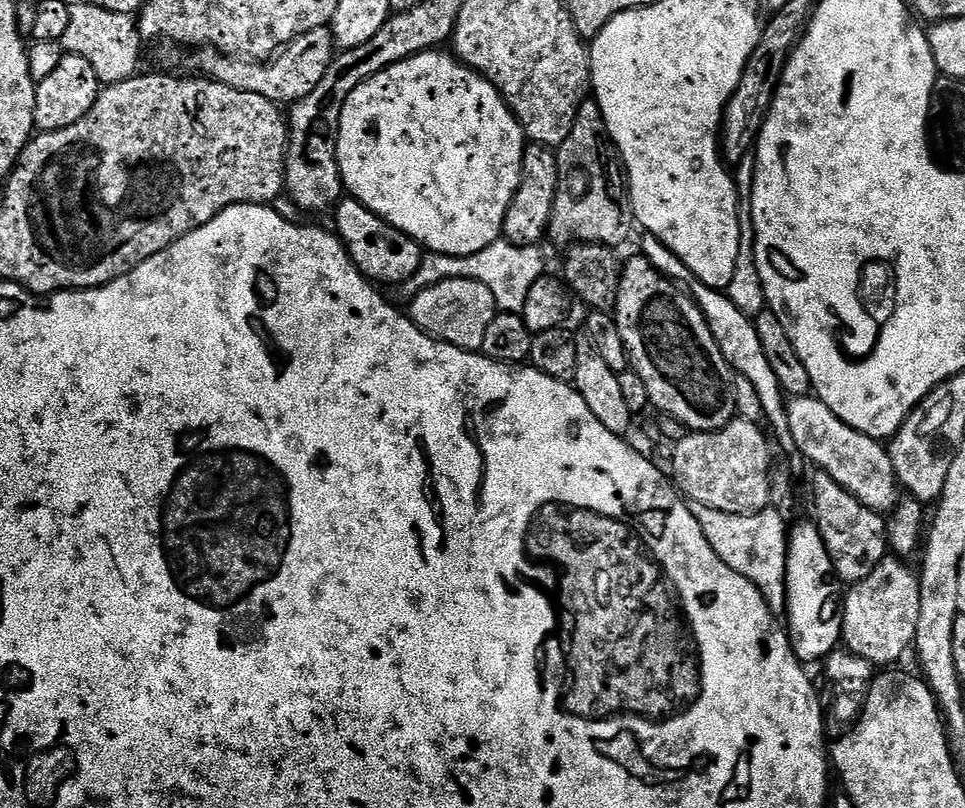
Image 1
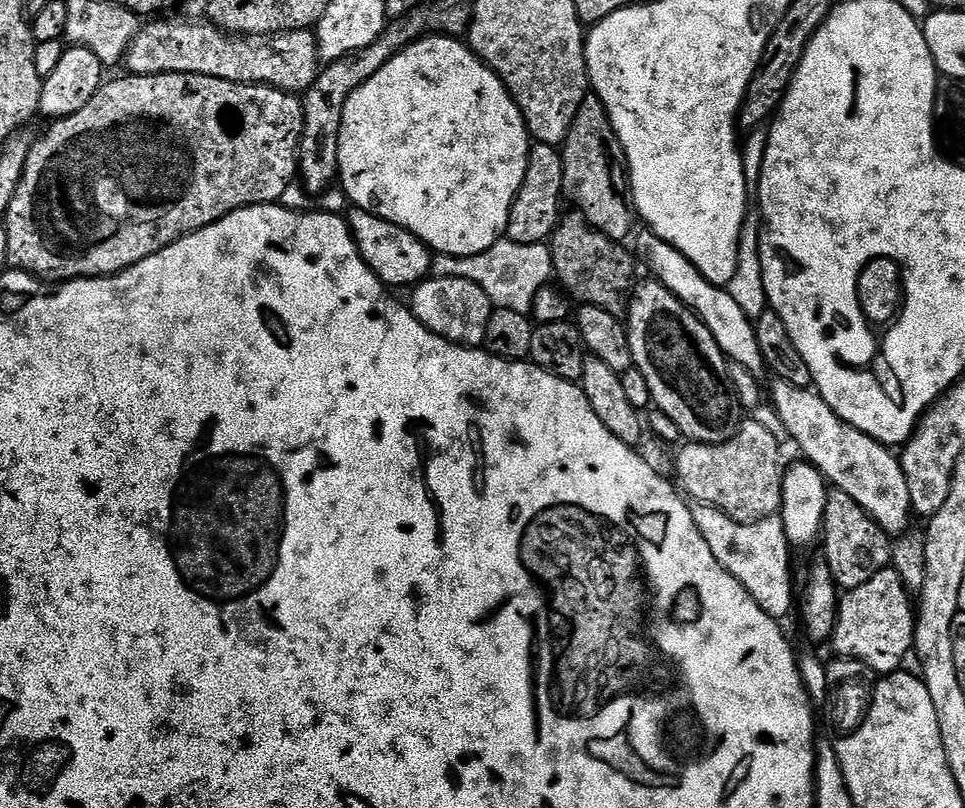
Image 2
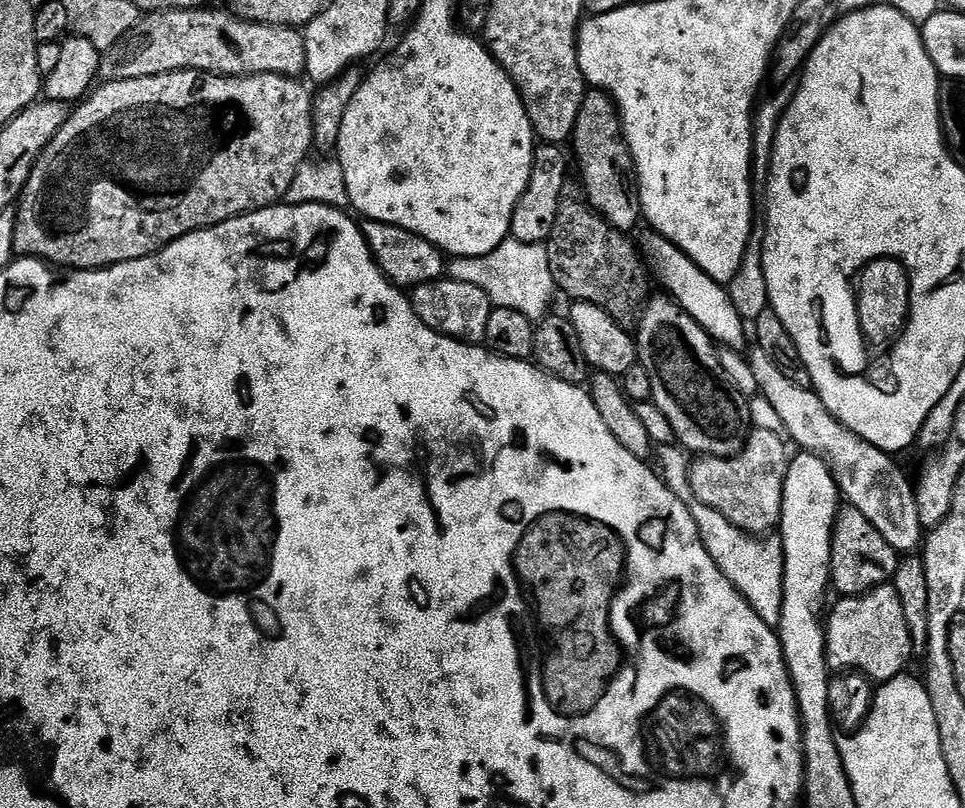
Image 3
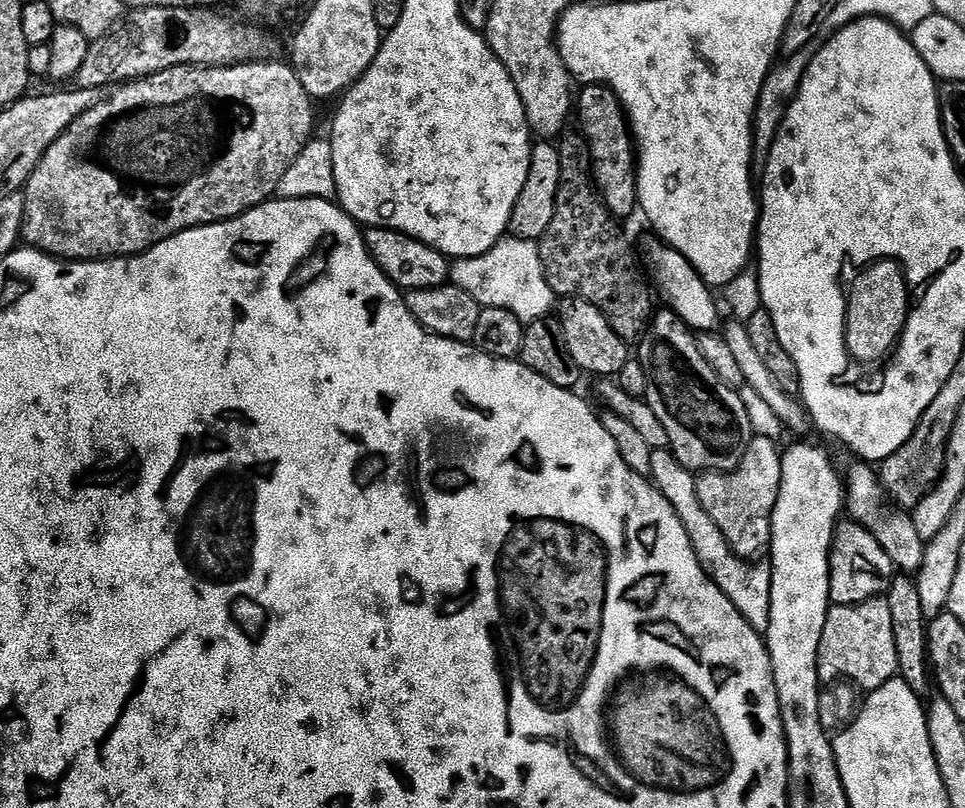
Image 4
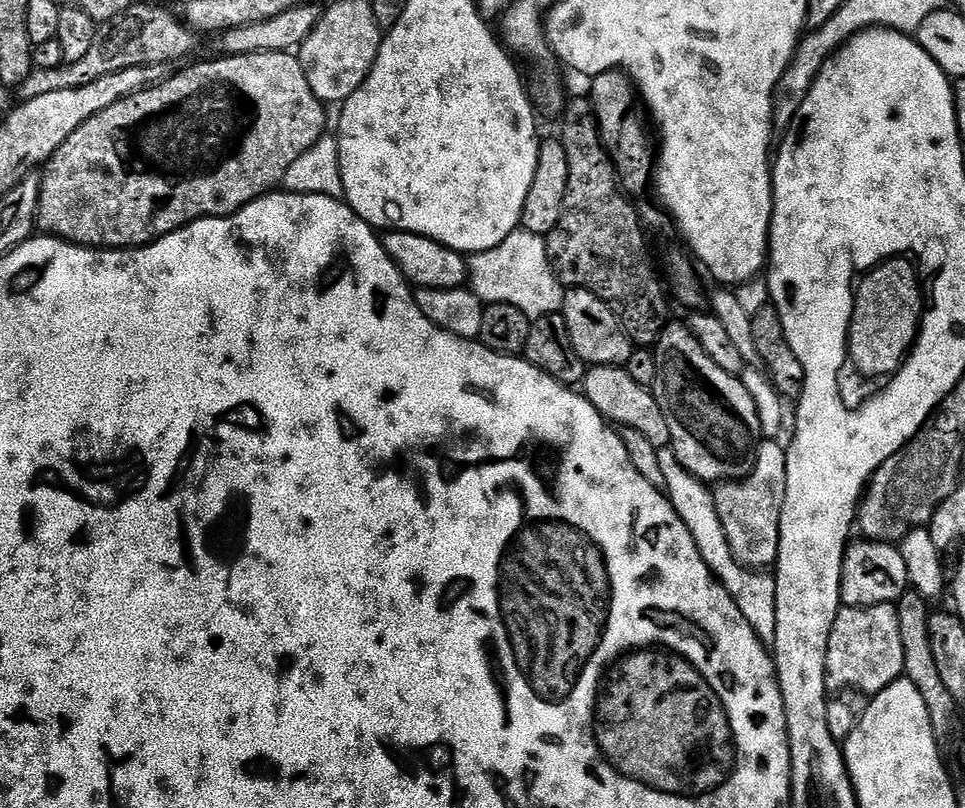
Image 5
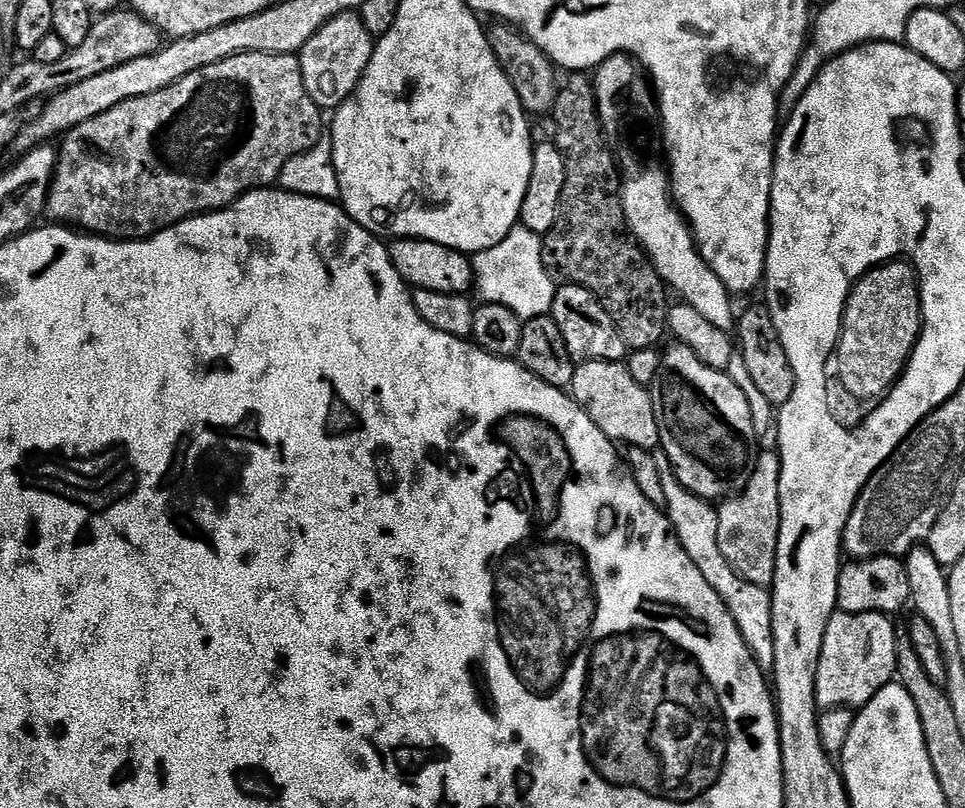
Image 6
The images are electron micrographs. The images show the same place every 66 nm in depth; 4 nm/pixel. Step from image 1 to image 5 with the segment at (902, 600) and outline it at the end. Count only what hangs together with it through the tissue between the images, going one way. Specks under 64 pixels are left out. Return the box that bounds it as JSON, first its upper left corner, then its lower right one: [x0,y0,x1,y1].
[824,604,905,694]

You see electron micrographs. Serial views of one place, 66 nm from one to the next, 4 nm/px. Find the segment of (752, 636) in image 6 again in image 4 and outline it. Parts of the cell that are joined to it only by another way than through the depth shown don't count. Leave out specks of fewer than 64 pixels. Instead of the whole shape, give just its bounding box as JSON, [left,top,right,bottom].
[651,448,772,634]

